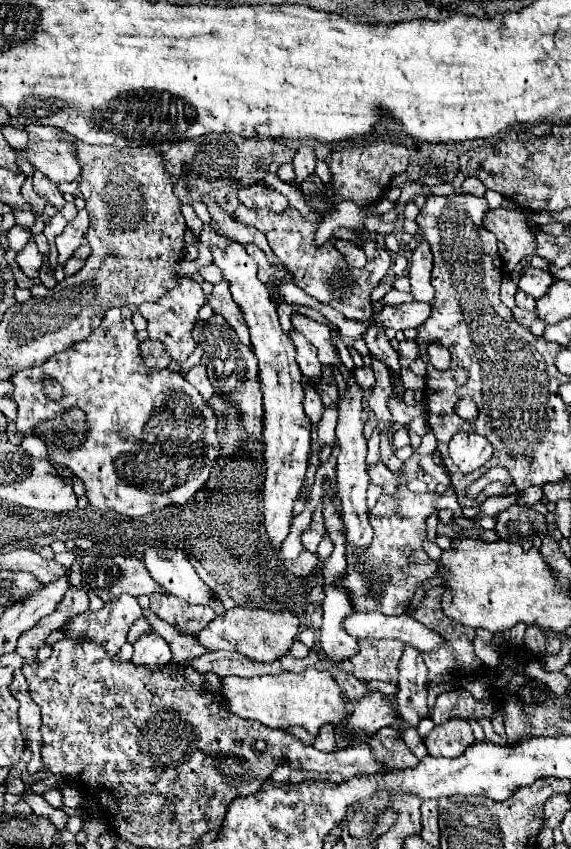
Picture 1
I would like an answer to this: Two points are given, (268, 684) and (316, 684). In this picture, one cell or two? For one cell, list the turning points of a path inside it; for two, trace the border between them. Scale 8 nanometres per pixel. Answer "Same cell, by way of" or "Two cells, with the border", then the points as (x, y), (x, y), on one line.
Same cell, by way of (294, 693)

